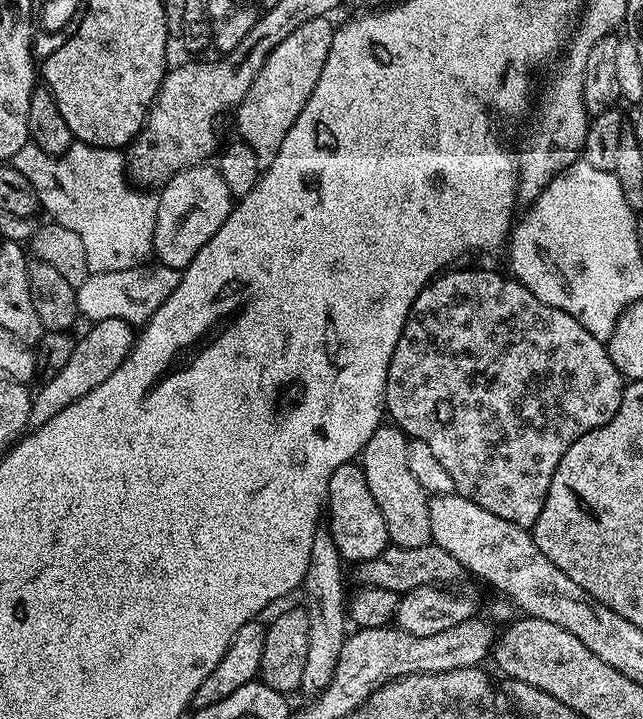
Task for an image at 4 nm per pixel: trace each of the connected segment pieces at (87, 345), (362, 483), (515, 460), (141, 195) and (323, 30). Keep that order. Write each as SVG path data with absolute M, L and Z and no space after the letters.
M106 318L95 321L89 328L92 329L84 337L81 335L77 339L74 354L70 354L66 366L62 366L62 370L58 370L58 374L54 374L47 382L44 382L40 393L32 396L27 425L29 429L50 422L50 418L54 418L54 414L58 414L58 410L70 406L70 402L78 402L78 398L90 394L90 390L94 390L94 386L102 386L102 382L106 382L106 378L110 378L110 374L114 374L114 370L118 370L120 363L131 354L134 343L133 325L118 318Z
M359 463L343 464L338 466L338 470L334 470L334 474L330 474L326 527L334 538L334 546L338 546L341 560L345 562L373 560L389 548L386 518L382 518L382 510L378 510L378 502L374 502L370 486L366 486L366 474Z
M480 268L473 272L452 271L445 271L436 279L428 281L428 285L418 294L406 326L398 338L398 346L394 346L394 354L390 358L384 387L384 406L390 420L392 416L391 423L403 430L405 436L430 446L430 451L438 457L438 462L442 462L446 474L450 474L450 482L454 482L456 487L455 495L482 506L482 510L490 510L490 514L498 514L498 518L506 518L506 522L531 529L538 514L542 514L542 506L550 490L550 478L554 478L554 470L558 470L562 454L566 454L566 450L570 450L570 446L574 446L582 434L601 428L610 422L610 418L614 418L614 414L618 414L626 380L614 366L605 341L594 338L594 334L590 334L582 322L566 314L566 310L546 306L546 302L534 298L534 294L530 294L530 290L526 290L519 280L508 274L503 276L500 272L483 272Z
M29 142L12 156L10 163L34 186L40 208L48 211L55 223L82 238L89 273L130 270L153 255L158 199L151 191L128 185L126 156L121 149L73 142L62 155L51 156Z
M326 16L310 18L310 22L302 22L298 30L282 38L258 70L246 98L235 109L239 139L245 140L250 150L254 150L261 169L274 162L278 146L282 146L286 134L290 134L290 126L294 126L298 114L302 114L302 106L306 106L310 94L314 94L314 86L318 86L322 66L326 66L326 54L330 54L332 22Z

